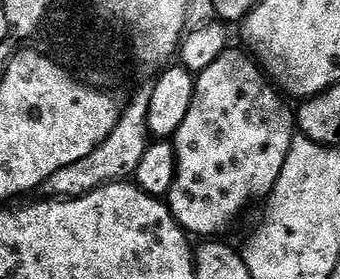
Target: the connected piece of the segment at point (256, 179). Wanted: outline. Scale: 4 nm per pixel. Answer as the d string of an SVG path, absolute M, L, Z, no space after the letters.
M235 48L227 49L215 63L210 64L202 74L197 75L194 85L192 106L185 116L183 124L174 134L172 139L174 150L177 152L177 174L174 177L172 188L166 197L167 205L173 212L174 218L181 224L183 230L192 236L200 235L200 238L218 236L232 221L235 220L248 206L248 203L269 197L276 180L279 178L280 169L284 166L291 148L291 140L296 136L296 116L293 109L280 98L281 93L273 86L262 68L245 52L238 52Z

